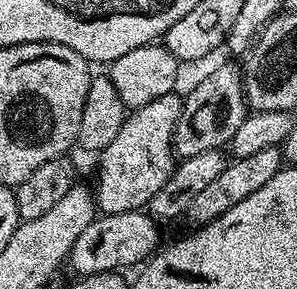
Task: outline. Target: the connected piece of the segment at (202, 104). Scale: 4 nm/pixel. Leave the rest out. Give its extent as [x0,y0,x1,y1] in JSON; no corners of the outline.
[173,63,247,157]

